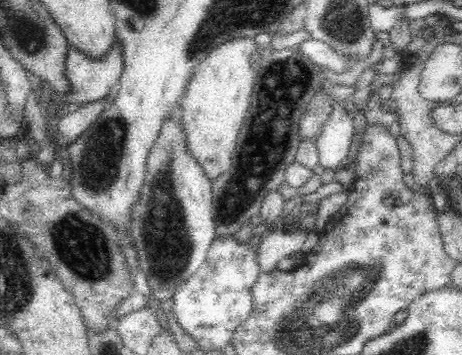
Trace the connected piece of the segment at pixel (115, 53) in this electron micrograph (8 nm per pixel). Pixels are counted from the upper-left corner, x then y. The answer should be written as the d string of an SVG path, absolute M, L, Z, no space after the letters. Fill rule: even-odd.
M119 41L115 42L113 48L99 62L92 60L87 55L83 55L81 51L73 49L73 47L68 50L65 59L64 74L66 81L69 81L69 90L65 90L65 94L56 94L59 97L59 101L53 100L55 106L58 105L60 108L63 108L64 106L76 105L78 109L83 105L111 96L118 88L118 82L124 68Z

